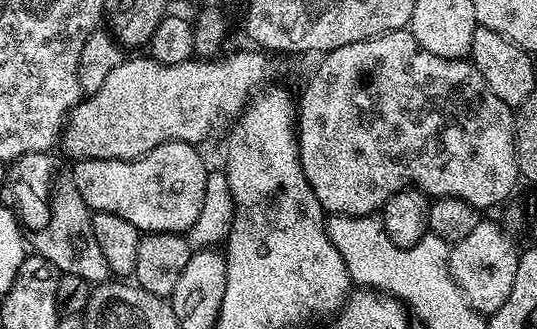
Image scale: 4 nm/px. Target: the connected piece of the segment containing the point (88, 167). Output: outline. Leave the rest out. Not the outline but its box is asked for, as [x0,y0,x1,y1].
[73,143,208,233]

